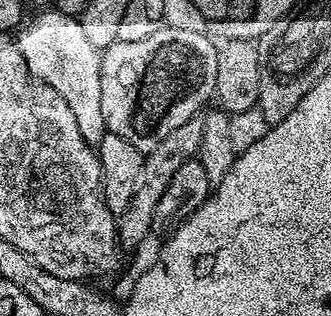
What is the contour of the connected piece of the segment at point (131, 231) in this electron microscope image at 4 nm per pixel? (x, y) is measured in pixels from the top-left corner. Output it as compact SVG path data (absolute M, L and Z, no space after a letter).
M197 117L188 120L188 124L180 124L180 128L175 128L173 132L168 132L156 148L152 148L146 155L146 167L142 173L142 184L139 186L136 196L132 196L132 204L117 219L118 240L123 247L134 250L146 237L151 237L152 227L154 225L154 209L164 196L164 188L172 180L172 175L178 171L180 164L191 161L197 155L200 148L200 138L204 136L204 124L202 118Z

